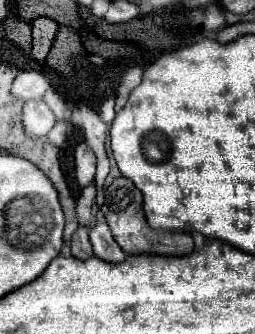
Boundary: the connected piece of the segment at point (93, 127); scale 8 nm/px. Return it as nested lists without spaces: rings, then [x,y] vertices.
[[[82,104],[74,107],[71,121],[82,128],[85,143],[93,150],[97,157],[94,178],[96,185],[95,202],[100,208],[104,202],[104,191],[102,187],[110,171],[110,161],[105,146],[108,138],[108,128],[96,111]]]

